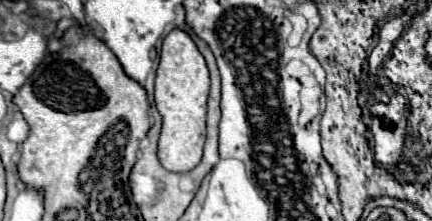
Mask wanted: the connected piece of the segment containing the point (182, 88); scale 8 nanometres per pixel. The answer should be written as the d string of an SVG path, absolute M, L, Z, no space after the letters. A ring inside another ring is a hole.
M174 27L162 41L154 87L156 107L162 115L158 159L166 171L192 171L192 167L196 167L202 159L202 149L206 141L206 99L210 89L210 73L196 43L180 27Z

